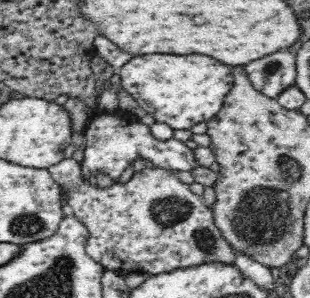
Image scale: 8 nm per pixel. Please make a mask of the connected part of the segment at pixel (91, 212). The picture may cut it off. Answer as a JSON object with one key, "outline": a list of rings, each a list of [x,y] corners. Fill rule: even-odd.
{"outline":[[[73,158],[59,161],[47,171],[61,187],[65,208],[86,227],[86,255],[108,267],[108,270],[140,271],[152,276],[170,273],[174,269],[182,269],[183,266],[202,265],[208,261],[229,261],[229,265],[235,265],[235,251],[215,224],[213,210],[204,202],[200,203],[200,199],[190,191],[186,183],[180,183],[176,179],[176,169],[162,169],[158,166],[154,169],[144,168],[142,173],[133,175],[126,185],[114,183],[106,189],[84,183],[86,179],[83,179],[80,164]]]}

